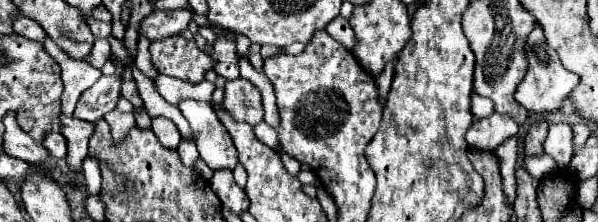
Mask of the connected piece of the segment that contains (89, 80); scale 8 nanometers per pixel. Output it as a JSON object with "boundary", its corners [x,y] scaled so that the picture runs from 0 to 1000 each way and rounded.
{"boundary":[[[90,203],[90,230],[87,230],[87,257],[94,266],[94,284],[100,293],[104,311],[104,374],[107,374],[107,419],[104,419],[104,509],[107,518],[120,518],[127,464],[130,464],[130,437],[151,401],[167,347],[167,311],[154,302],[151,284],[144,275],[127,275],[120,257],[114,257],[97,203]]]}

